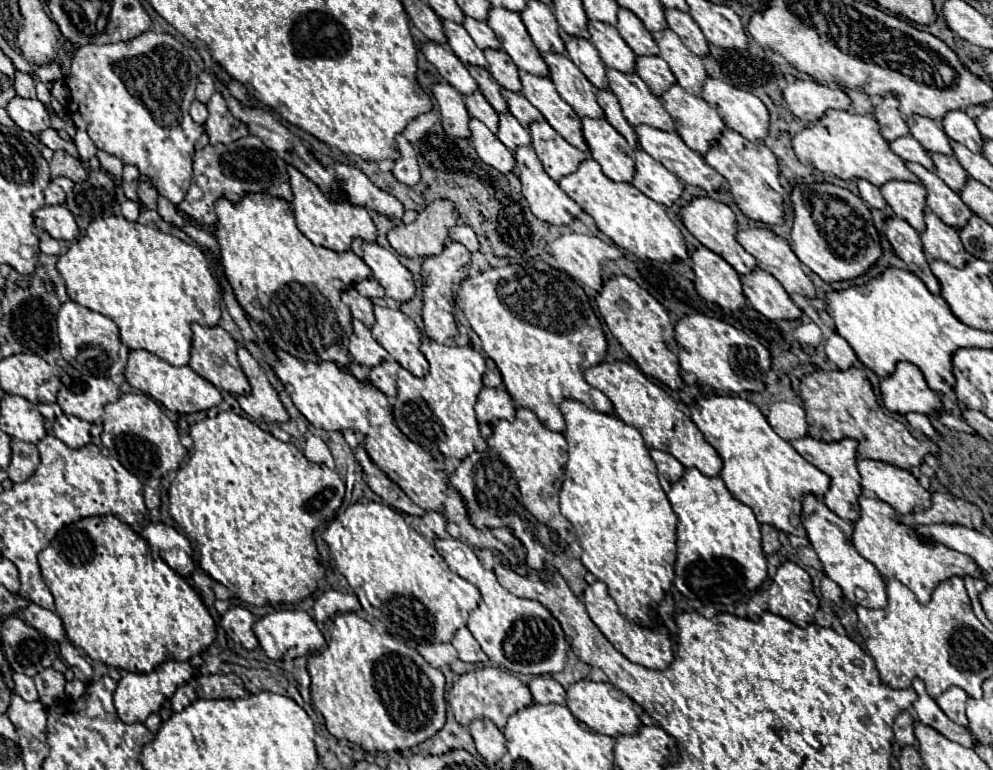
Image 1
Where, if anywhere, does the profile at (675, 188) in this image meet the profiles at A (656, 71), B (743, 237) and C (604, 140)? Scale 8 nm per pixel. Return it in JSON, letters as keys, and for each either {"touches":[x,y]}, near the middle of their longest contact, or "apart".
{"A":"apart","B":"apart","C":{"touches":[634,165]}}

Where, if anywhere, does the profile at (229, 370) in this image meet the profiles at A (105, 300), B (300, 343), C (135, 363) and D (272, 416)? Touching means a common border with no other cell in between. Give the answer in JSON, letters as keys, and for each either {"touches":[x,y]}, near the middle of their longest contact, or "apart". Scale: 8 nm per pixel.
{"A":{"touches":[192,335]},"B":"apart","C":{"touches":[204,378]},"D":{"touches":[244,373]}}

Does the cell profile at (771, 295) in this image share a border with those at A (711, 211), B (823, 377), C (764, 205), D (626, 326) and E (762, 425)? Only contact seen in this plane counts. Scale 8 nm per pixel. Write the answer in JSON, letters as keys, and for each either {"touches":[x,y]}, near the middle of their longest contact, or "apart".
{"A":{"touches":[748,272]},"B":"apart","C":"apart","D":"apart","E":"apart"}

